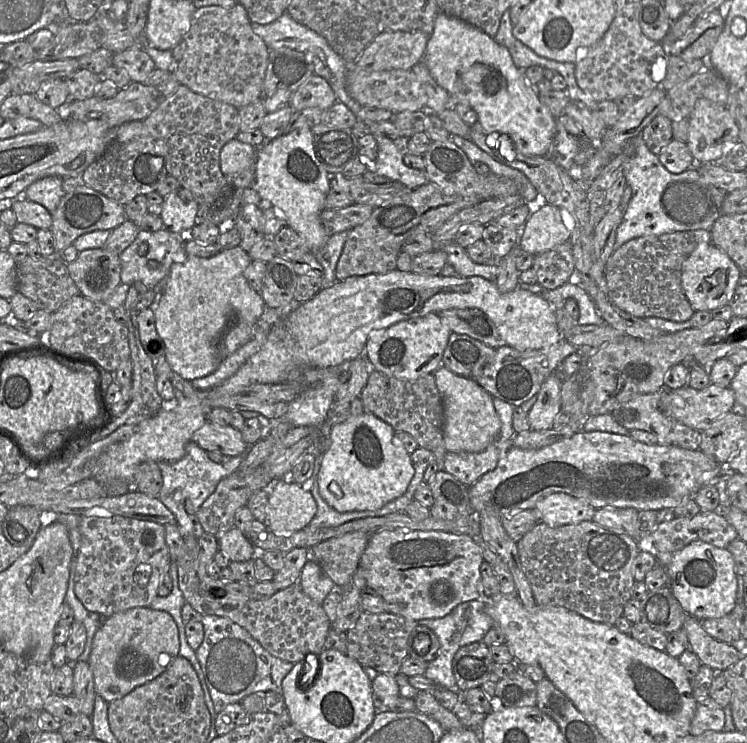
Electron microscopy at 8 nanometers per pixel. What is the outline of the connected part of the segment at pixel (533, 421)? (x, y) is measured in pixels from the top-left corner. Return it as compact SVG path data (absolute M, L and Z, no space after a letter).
M556 373L542 383L537 399L528 412L530 430L544 431L552 428L553 421L561 412L562 381Z

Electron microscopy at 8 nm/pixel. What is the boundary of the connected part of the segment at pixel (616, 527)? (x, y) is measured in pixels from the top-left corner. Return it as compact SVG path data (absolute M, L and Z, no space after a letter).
M604 507L597 509L592 521L619 534L626 534L638 542L642 538L634 508Z

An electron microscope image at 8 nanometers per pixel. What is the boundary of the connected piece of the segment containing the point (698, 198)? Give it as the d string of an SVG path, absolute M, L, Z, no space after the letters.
M642 132L630 139L628 146L631 146L631 157L623 168L623 176L632 190L632 196L616 231L615 250L627 241L642 236L699 229L710 231L722 215L727 192L709 183L692 166L679 174L668 171L658 155L646 146Z

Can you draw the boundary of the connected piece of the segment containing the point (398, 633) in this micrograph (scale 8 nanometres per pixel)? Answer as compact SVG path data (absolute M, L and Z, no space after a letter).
M363 611L355 625L346 632L347 655L363 667L395 677L400 673L401 664L408 656L408 638L417 625L417 621L392 613L373 614Z

